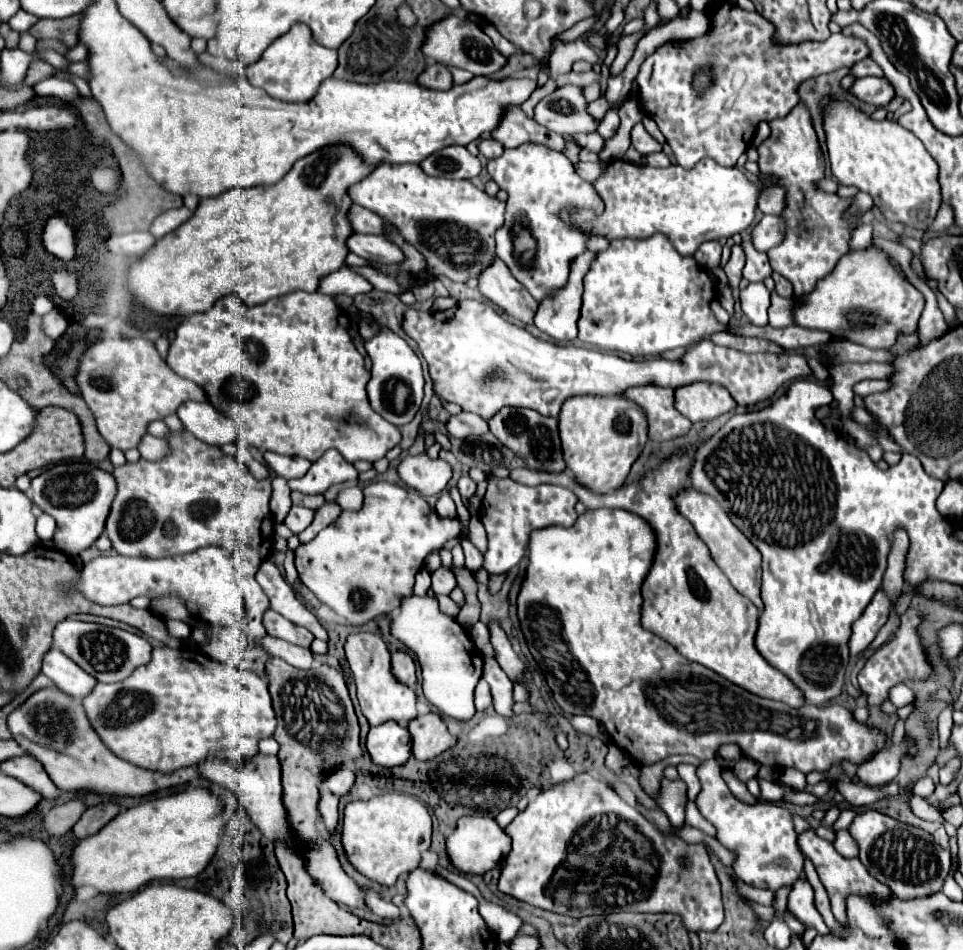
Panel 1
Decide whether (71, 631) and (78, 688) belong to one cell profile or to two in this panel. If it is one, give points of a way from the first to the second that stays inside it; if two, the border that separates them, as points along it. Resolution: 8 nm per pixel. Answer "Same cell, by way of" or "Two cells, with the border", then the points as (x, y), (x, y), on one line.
Two cells, with the border (52, 648), (59, 649), (66, 657), (74, 661), (78, 667), (81, 667), (88, 675), (94, 677), (97, 682)

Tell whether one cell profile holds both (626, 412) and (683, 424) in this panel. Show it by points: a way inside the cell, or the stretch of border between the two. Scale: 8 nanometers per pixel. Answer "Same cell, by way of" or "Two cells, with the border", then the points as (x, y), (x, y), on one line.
Two cells, with the border (617, 396), (628, 399), (628, 401), (634, 402), (643, 409), (647, 419), (649, 442)

